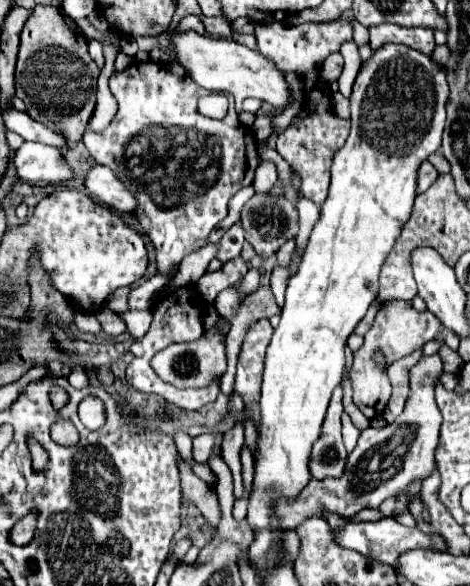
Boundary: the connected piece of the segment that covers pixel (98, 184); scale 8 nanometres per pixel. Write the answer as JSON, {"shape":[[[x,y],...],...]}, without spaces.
{"shape":[[[94,165],[84,179],[84,187],[100,203],[118,211],[132,211],[136,207],[134,195],[120,183],[120,179],[104,165]]]}

